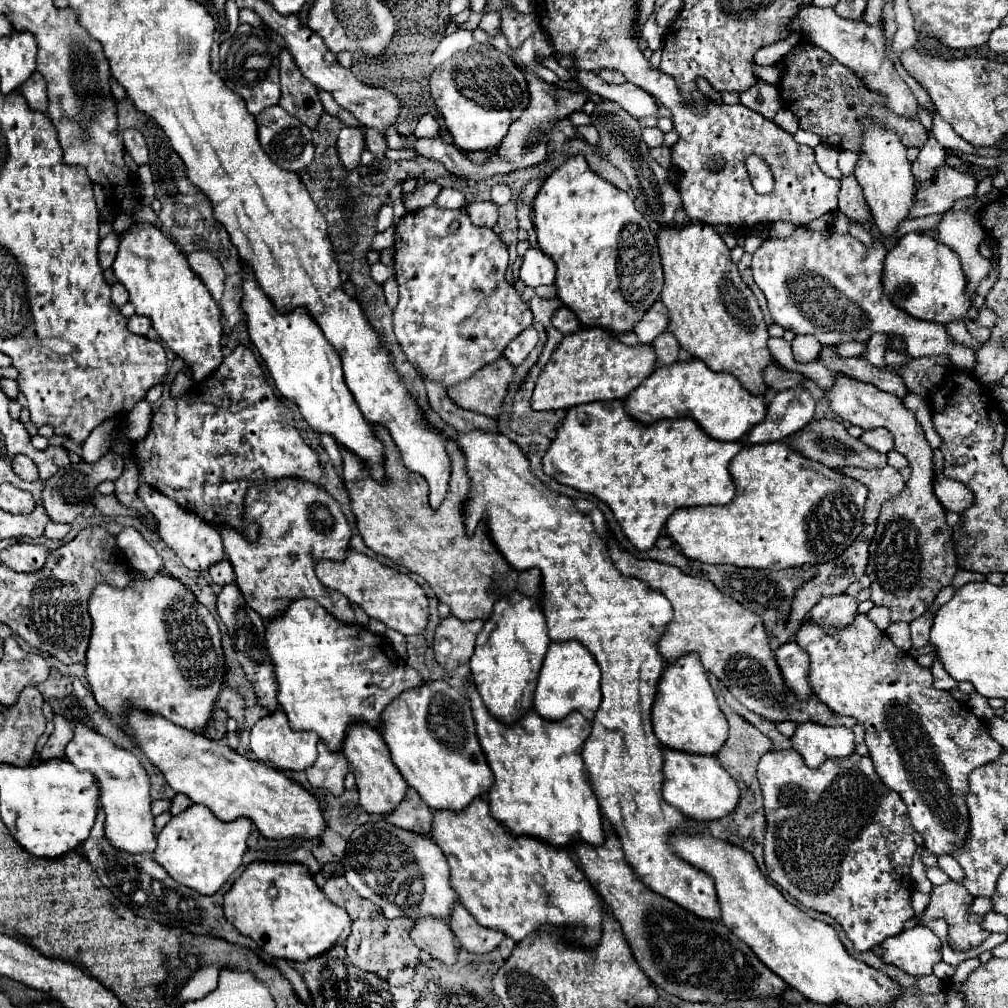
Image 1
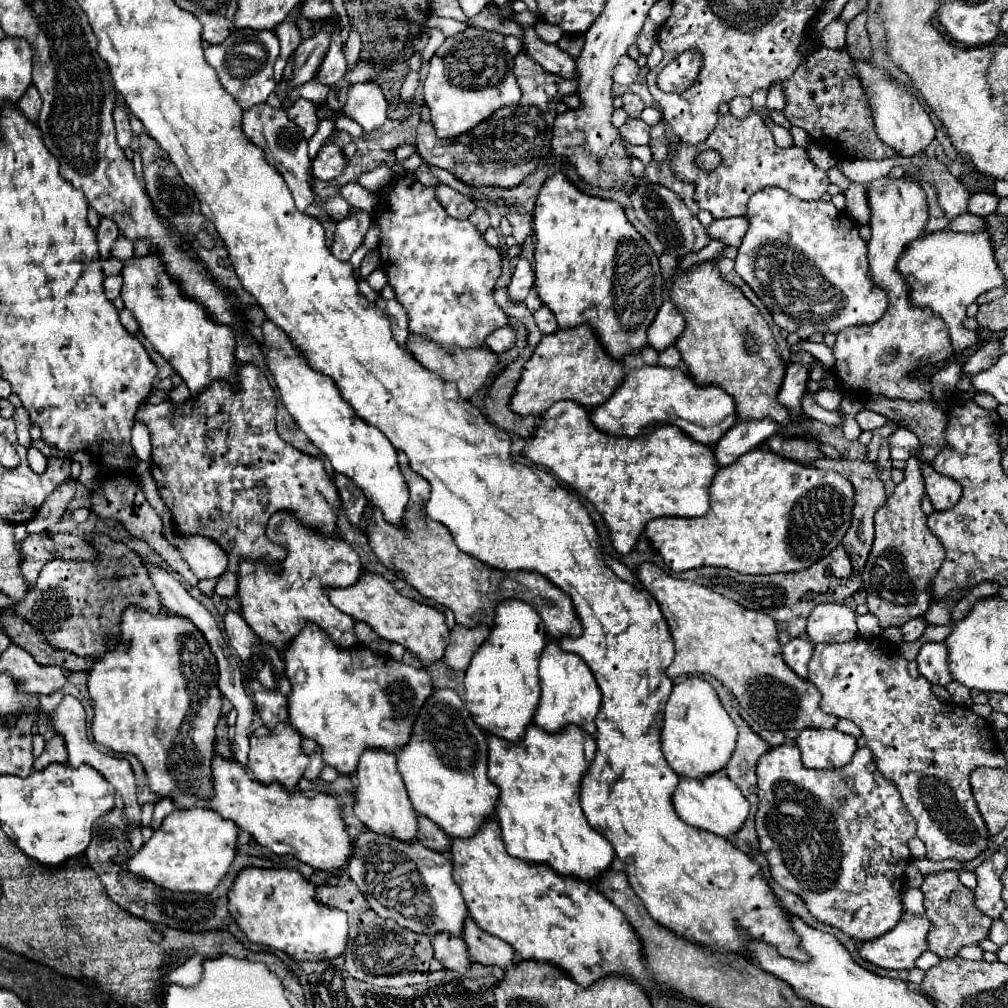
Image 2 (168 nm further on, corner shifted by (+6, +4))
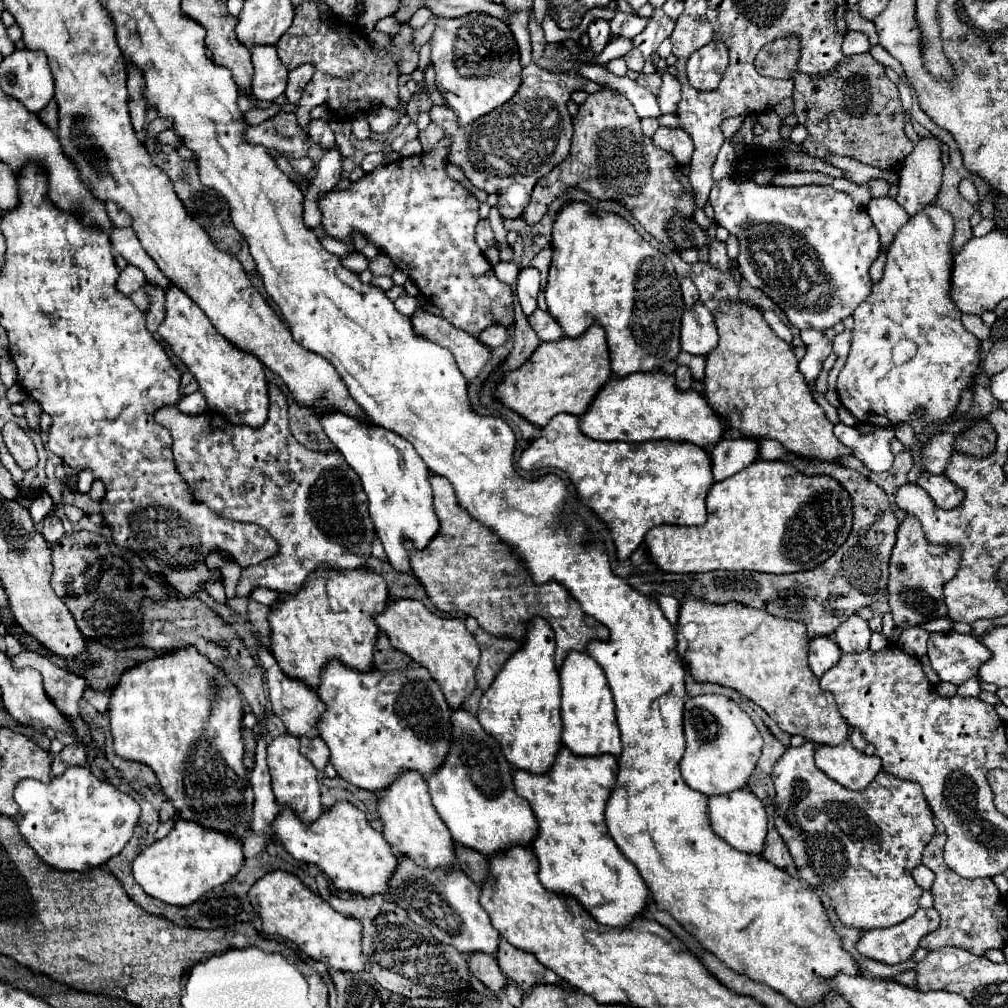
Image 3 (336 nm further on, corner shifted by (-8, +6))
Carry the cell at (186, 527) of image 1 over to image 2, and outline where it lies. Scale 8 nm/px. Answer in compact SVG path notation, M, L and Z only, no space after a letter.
M176 538L176 544L196 578L204 580L224 574L228 558L224 558L224 550L220 550L220 546L212 546L208 538L192 538L192 542L180 542L180 538Z

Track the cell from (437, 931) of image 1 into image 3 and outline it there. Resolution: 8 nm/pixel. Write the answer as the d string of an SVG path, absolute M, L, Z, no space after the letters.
M474 952L474 956L466 954L468 960L468 968L470 972L492 992L498 992L506 986L506 976L502 974L502 970L498 968L498 962L494 956L486 956L486 954L478 954Z

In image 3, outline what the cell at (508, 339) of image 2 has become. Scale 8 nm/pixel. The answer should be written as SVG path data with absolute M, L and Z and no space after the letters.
M494 324L494 326L486 328L486 330L478 336L478 340L480 340L482 344L486 344L488 348L498 348L498 346L506 344L508 334L510 334L510 332L508 332L506 326L498 326L498 324Z

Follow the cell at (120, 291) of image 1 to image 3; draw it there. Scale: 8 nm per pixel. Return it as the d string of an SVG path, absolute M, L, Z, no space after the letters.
M126 266L126 268L120 272L120 278L118 278L118 282L116 282L116 288L118 288L122 294L130 296L134 290L142 288L144 284L146 284L144 272L138 270L136 266Z

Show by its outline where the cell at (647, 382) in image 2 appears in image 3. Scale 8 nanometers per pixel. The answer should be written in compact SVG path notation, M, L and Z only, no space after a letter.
M636 372L624 378L612 378L602 392L594 398L588 412L580 418L582 432L594 440L620 440L620 442L646 442L646 440L688 440L700 448L712 448L722 440L726 418L716 414L702 394L696 390L678 390L672 374L662 372Z

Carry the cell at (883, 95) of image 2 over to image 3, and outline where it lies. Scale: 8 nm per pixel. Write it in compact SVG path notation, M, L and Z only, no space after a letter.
M920 136L914 150L906 156L900 168L900 192L896 202L916 214L926 204L932 204L942 184L942 150L938 136Z

